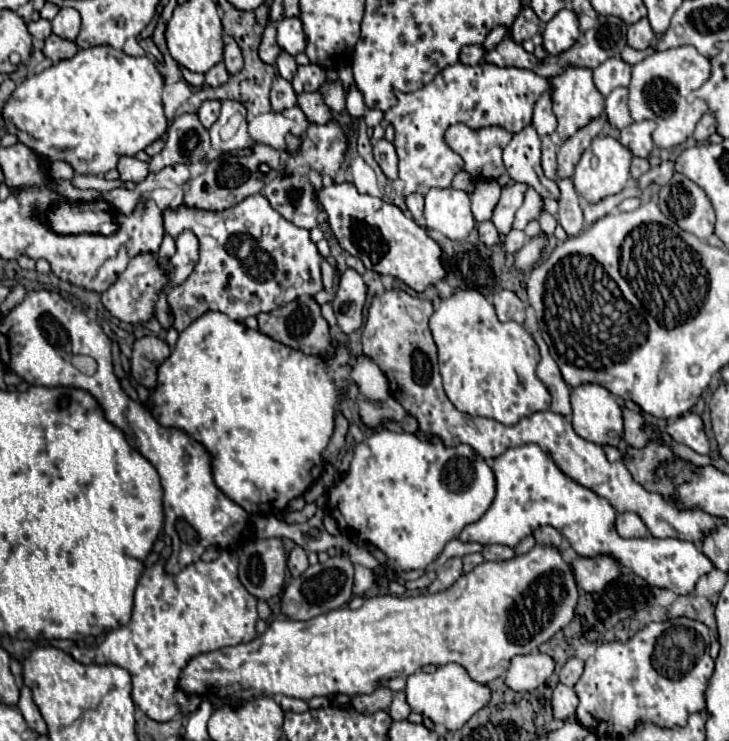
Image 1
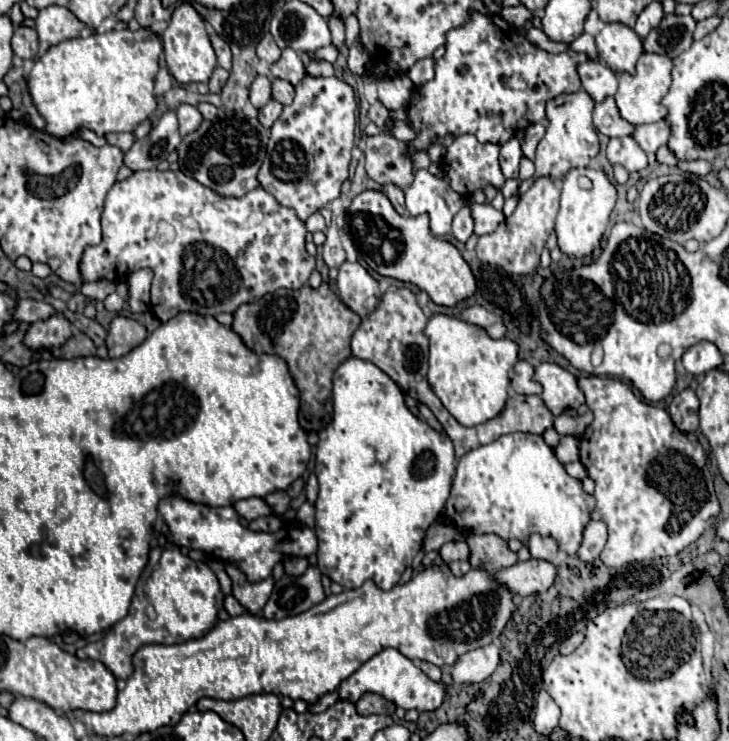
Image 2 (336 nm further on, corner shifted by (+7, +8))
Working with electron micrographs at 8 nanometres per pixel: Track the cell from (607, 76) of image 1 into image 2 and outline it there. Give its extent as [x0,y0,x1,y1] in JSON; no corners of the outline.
[578,60,618,102]

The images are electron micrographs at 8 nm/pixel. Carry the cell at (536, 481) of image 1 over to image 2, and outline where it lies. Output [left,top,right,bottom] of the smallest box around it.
[446,432,596,554]

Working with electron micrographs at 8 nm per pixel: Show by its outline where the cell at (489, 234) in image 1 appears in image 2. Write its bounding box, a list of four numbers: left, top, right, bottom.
[466,200,504,236]

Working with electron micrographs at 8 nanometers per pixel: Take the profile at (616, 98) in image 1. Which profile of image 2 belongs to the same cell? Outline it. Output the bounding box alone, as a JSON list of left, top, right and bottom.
[594,98,634,138]

